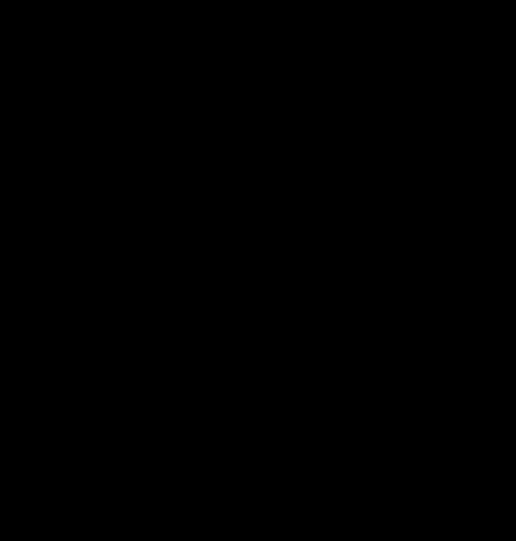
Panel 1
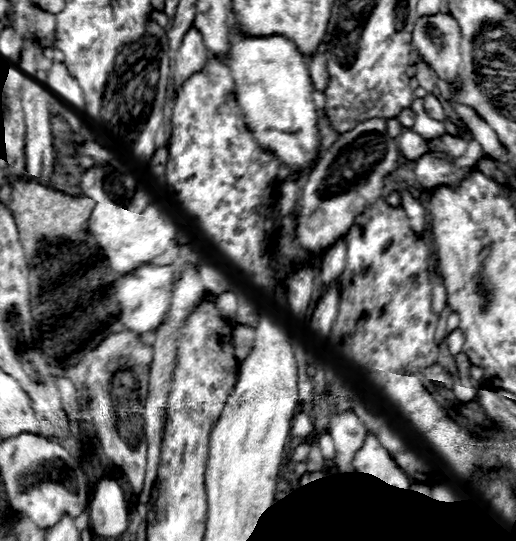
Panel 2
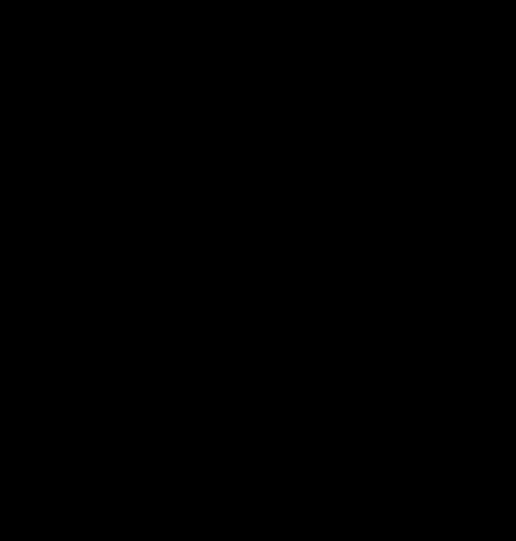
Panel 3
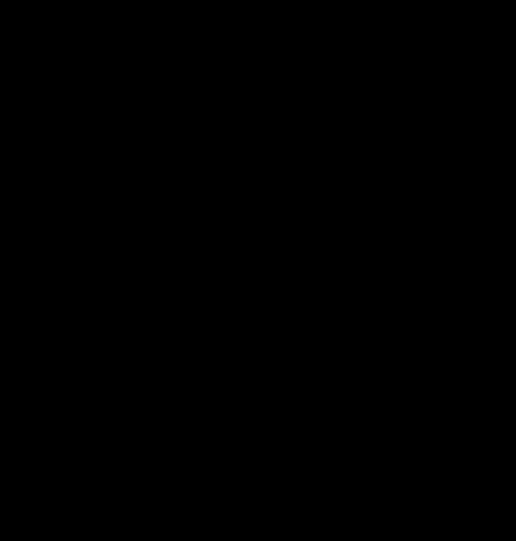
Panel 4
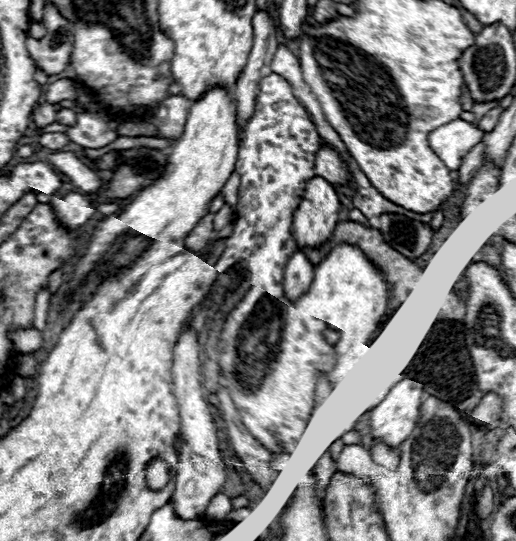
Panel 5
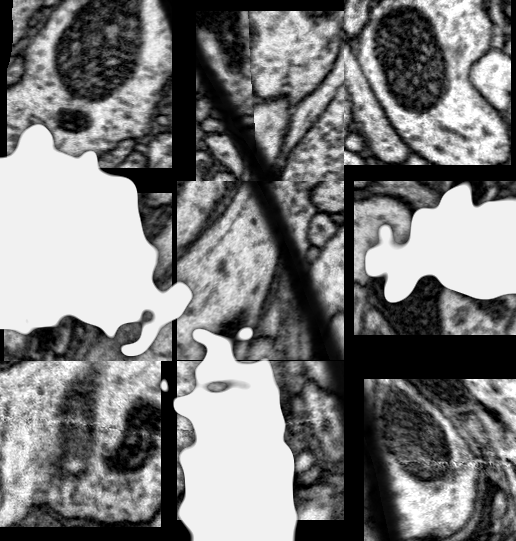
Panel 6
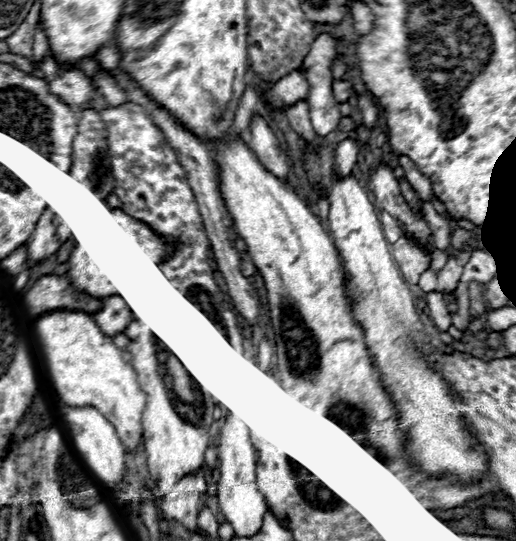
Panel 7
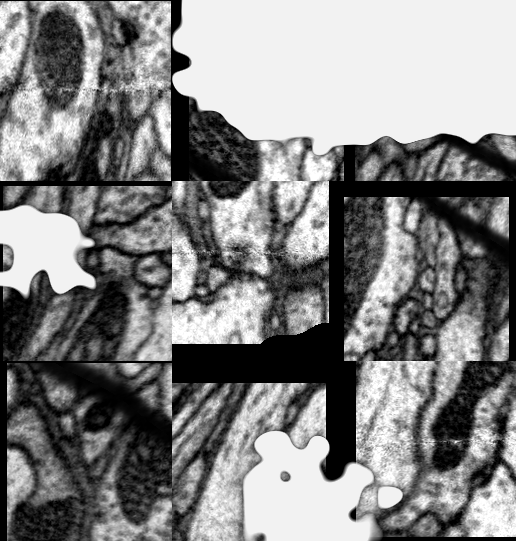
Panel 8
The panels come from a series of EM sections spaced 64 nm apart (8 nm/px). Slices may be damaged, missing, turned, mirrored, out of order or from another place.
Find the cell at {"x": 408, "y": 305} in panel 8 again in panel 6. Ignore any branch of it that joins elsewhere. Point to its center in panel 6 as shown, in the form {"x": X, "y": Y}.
{"x": 201, "y": 112}

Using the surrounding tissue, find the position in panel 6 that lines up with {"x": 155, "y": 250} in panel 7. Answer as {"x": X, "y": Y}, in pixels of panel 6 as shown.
{"x": 312, "y": 193}

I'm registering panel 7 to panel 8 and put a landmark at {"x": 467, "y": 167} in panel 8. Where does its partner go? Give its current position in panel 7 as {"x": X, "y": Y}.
{"x": 157, "y": 180}

